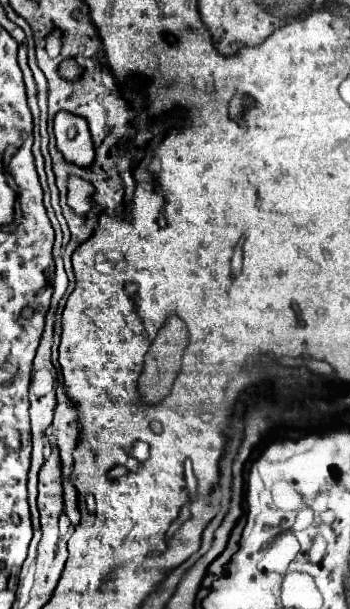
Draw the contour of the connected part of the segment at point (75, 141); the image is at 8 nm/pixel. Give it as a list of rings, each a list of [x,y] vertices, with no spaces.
[[[59,112],[55,116],[55,138],[57,138],[57,148],[61,150],[65,160],[77,166],[89,166],[93,162],[95,150],[85,118]]]

